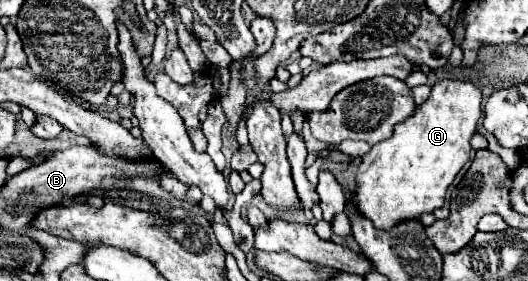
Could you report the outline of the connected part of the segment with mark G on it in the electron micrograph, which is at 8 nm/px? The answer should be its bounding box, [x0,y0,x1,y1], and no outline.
[354,79,482,231]

